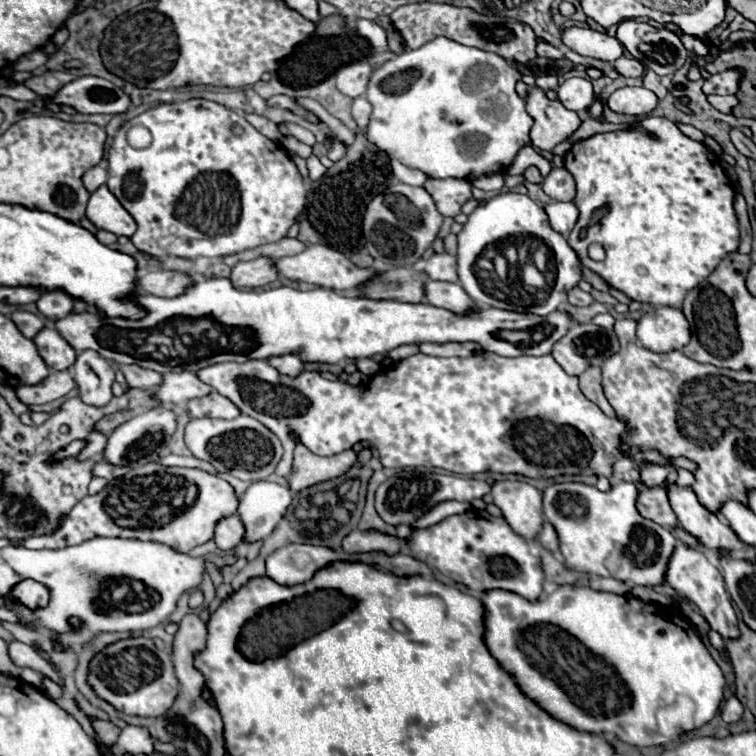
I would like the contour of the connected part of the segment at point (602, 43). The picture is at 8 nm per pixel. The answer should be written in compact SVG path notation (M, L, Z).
M567 28L563 32L563 44L575 50L581 56L597 58L603 62L615 62L625 54L621 42L605 32L597 32L591 28Z

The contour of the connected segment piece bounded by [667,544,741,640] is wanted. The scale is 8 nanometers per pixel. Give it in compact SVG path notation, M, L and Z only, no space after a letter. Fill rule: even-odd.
M677 544L669 568L667 568L667 584L673 586L683 598L695 602L695 606L701 610L701 614L705 616L705 620L709 622L709 626L719 632L723 636L723 640L731 640L737 638L739 632L739 620L737 614L733 610L731 604L731 596L725 590L725 582L721 572L717 570L717 566L703 554L697 550L689 550L685 544Z

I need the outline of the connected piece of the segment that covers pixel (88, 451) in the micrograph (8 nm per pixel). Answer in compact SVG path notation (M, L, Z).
M91 432L87 438L87 446L77 454L77 460L91 460L95 456L99 456L99 452L103 452L107 436L99 434L99 432Z

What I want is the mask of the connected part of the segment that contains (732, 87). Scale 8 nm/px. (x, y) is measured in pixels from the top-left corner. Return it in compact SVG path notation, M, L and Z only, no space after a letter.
M719 72L707 78L707 92L709 94L737 94L737 84L741 76L737 72Z

